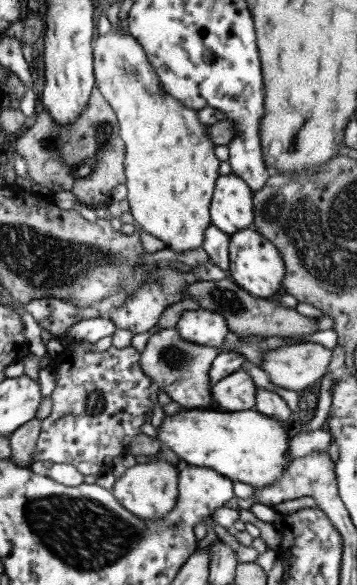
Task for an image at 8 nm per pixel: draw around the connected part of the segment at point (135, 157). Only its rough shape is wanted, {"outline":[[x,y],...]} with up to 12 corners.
{"outline":[[121,27],[95,38],[96,88],[125,144],[134,221],[203,246],[219,159]]}

